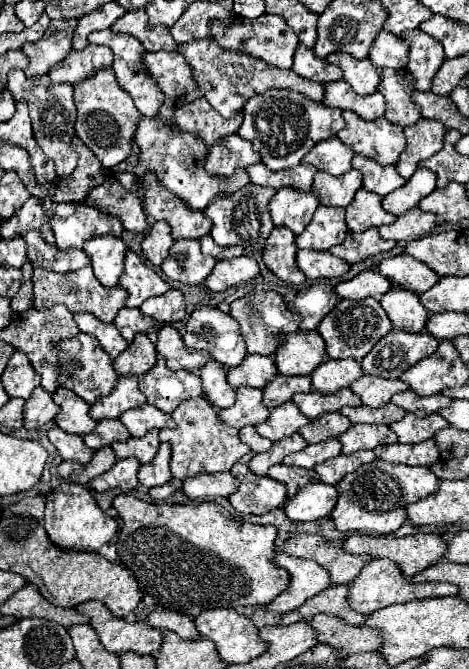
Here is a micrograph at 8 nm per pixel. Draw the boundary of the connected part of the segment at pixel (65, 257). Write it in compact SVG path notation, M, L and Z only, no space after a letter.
M33 230L33 232L25 232L23 240L27 242L27 256L33 264L33 268L45 268L45 270L53 270L53 272L73 272L77 268L83 268L85 264L89 264L89 256L79 250L79 248L69 248L69 250L61 250L55 244L49 244L41 238L41 232Z

